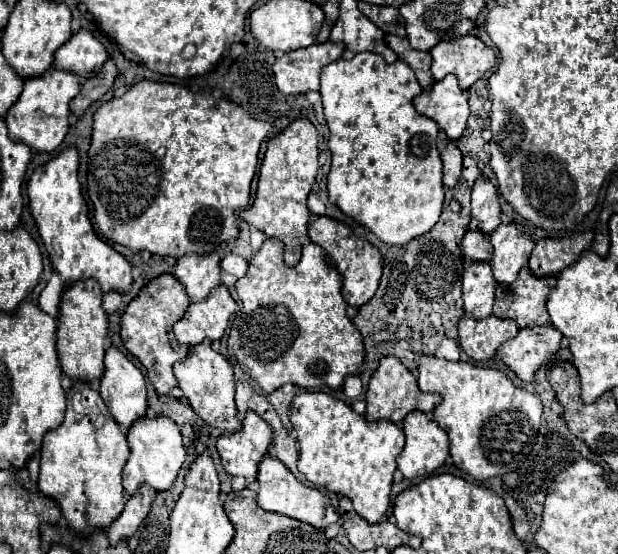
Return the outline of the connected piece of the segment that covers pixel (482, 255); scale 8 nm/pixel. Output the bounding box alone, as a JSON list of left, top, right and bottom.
[461,229,493,261]

